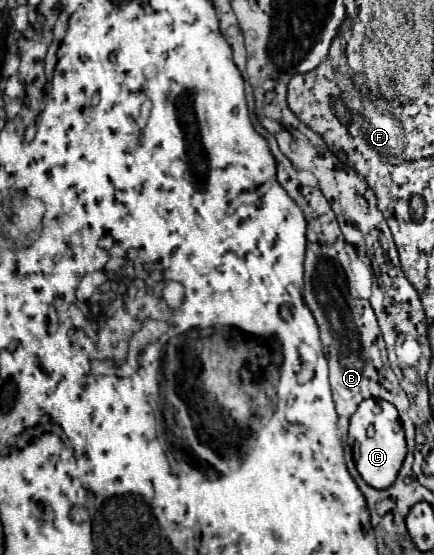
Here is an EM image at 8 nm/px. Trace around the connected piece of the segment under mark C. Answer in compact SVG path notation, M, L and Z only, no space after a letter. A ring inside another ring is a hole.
M365 399L351 417L349 445L353 445L353 449L355 449L355 459L357 459L355 463L357 463L357 471L361 473L363 481L377 489L389 487L393 483L393 479L397 477L397 471L407 453L405 433L403 433L397 409L389 401L383 401L383 399ZM369 425L375 427L373 437L367 435Z

